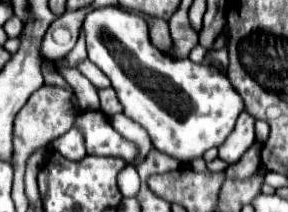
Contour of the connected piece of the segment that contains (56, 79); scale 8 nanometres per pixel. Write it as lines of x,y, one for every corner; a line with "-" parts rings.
43,59
41,65
44,82
49,85
54,84
63,87
73,92
73,89
70,87
70,85
68,85
66,80
61,75
58,75
58,73
56,73
55,71
48,71
48,69
46,69
48,61
48,59

